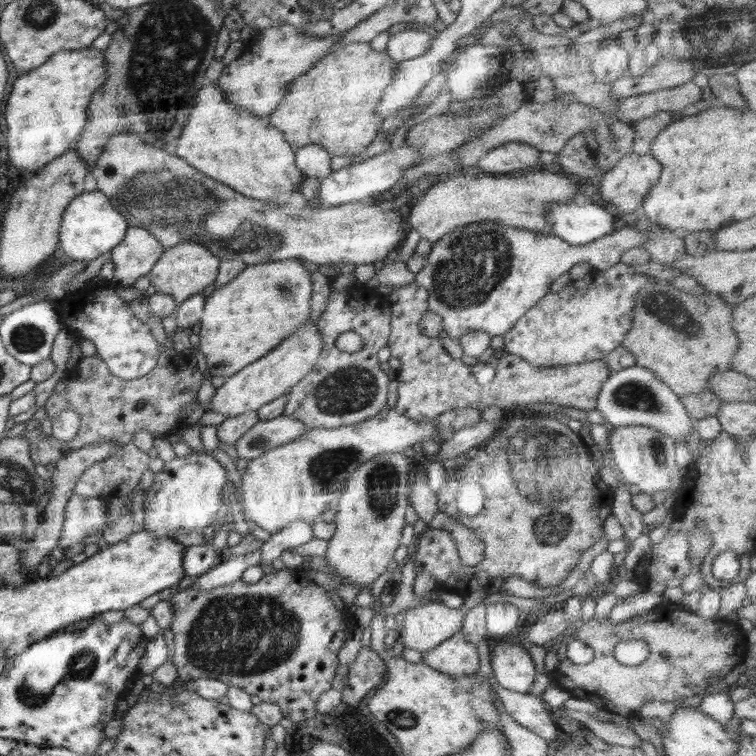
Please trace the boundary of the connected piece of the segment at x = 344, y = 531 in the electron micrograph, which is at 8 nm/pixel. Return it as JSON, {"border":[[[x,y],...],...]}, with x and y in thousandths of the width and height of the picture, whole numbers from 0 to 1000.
{"border":[[[533,599],[499,601],[488,610],[480,611],[459,632],[455,648],[448,661],[443,665],[446,679],[442,688],[443,705],[434,714],[431,739],[435,751],[447,758],[447,762],[458,765],[460,772],[484,772],[479,780],[488,780],[493,770],[504,769],[511,750],[519,743],[524,728],[529,724],[532,698],[537,690],[534,677],[540,672],[541,653],[544,649],[540,638],[540,614]]]}

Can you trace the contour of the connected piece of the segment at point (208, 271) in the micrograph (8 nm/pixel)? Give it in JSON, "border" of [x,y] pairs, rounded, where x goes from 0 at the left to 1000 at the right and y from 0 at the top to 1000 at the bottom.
{"border":[[[239,320],[231,327],[218,329],[196,362],[196,368],[198,368],[200,377],[206,381],[206,389],[228,392],[235,405],[283,374],[290,362],[292,347],[284,336],[275,333],[266,323]]]}

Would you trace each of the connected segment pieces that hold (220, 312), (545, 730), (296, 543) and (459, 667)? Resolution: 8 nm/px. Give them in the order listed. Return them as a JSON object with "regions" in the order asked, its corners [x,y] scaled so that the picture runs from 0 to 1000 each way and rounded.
{"regions":[[[[399,340],[327,352],[302,377],[287,381],[271,397],[265,421],[263,463],[274,479],[274,492],[300,501],[324,484],[370,458],[384,442],[397,437],[411,414],[414,374]]],[[[653,905],[655,918],[667,939],[690,960],[700,963],[717,978],[726,980],[737,972],[733,947],[721,934],[716,919],[688,918]]],[[[405,689],[382,690],[373,701],[358,706],[357,712],[348,717],[348,722],[343,726],[345,743],[341,747],[357,746],[365,738],[370,738],[373,730],[399,722],[413,712],[411,693]]],[[[611,835],[599,839],[577,857],[560,862],[558,873],[595,896],[626,893],[634,885],[631,857],[616,847]]]]}

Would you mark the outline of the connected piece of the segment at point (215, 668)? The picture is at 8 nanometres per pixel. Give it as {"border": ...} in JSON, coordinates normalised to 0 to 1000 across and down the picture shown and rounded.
{"border":[[[403,750],[392,753],[372,753],[361,754],[344,766],[339,771],[324,771],[317,767],[306,770],[304,772],[290,775],[266,784],[257,776],[247,776],[245,779],[231,779],[226,798],[229,804],[229,815],[226,823],[226,835],[230,839],[230,865],[225,873],[230,877],[234,886],[234,894],[249,897],[249,899],[258,898],[286,898],[296,902],[302,907],[313,907],[321,910],[328,918],[333,921],[343,921],[345,929],[360,929],[366,931],[373,940],[374,948],[389,955],[399,955],[410,952],[419,946],[418,926],[423,923],[426,915],[439,910],[439,901],[444,886],[447,886],[447,862],[454,857],[455,851],[466,839],[466,833],[460,831],[460,820],[455,823],[455,815],[442,800],[442,795],[437,792],[437,787],[423,774],[419,774],[409,765]]]}

